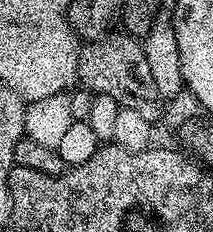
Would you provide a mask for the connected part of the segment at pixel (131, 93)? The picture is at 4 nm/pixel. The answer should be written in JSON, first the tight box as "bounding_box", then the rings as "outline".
{"bounding_box":[78,31,161,122],"outline":[[[112,31],[99,41],[82,46],[78,84],[92,94],[112,97],[120,107],[145,115],[147,121],[158,122],[161,98],[154,81],[153,70],[149,59],[146,58],[144,46],[126,32]]]}

